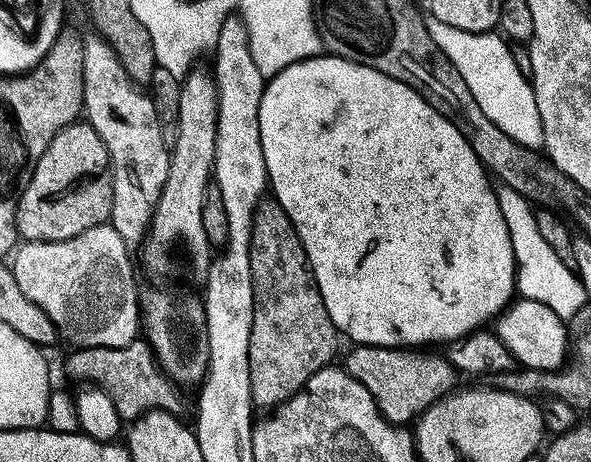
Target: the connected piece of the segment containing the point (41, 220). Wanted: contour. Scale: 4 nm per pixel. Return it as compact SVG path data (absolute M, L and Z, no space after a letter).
M75 121L62 128L52 137L48 149L44 149L44 157L36 165L30 178L30 184L18 202L16 209L16 225L18 234L28 243L51 243L52 241L68 241L80 233L93 227L101 227L109 220L112 213L112 193L114 184L110 172L110 154L96 129L85 121Z

